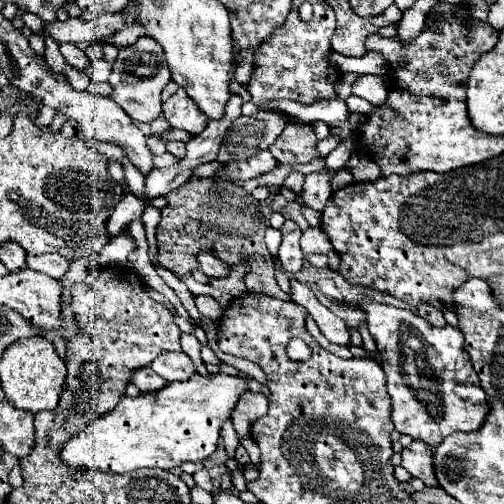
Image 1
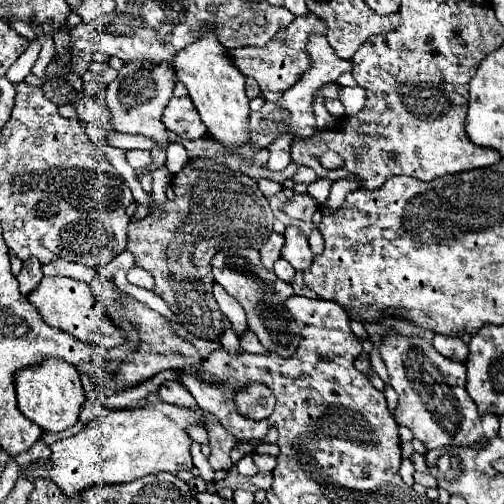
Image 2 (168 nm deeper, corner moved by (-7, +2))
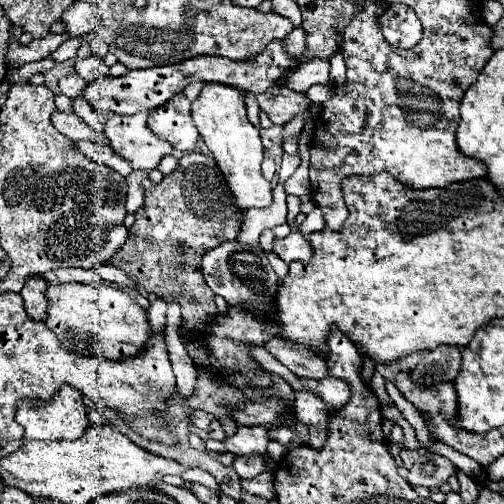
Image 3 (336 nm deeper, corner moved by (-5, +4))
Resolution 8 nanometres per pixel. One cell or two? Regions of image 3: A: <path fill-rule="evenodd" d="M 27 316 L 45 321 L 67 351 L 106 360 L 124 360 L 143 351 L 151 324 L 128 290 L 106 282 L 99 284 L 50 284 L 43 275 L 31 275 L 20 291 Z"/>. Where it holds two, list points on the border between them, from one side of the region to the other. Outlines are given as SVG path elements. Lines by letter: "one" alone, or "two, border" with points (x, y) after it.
A: two, border (48, 282), (44, 291), (47, 300), (45, 321)

